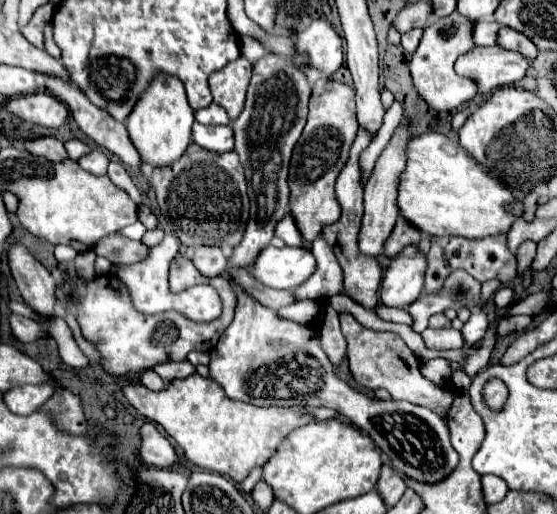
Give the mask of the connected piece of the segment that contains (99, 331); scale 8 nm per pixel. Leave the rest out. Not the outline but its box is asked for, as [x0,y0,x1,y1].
[77,253,237,377]

